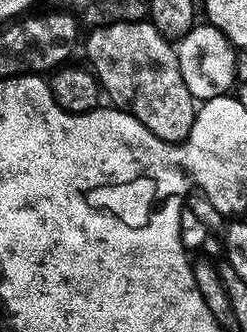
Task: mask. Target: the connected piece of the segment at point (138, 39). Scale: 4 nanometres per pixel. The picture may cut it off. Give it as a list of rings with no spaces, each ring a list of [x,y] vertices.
[[[142,21],[140,23],[109,23],[105,27],[94,27],[88,32],[89,36],[85,39],[85,55],[88,66],[91,68],[94,75],[97,77],[97,82],[101,85],[102,92],[109,93],[112,89],[117,94],[117,99],[121,105],[127,105],[128,110],[138,119],[147,129],[151,129],[151,133],[155,133],[155,137],[159,137],[162,143],[180,143],[191,133],[193,119],[196,117],[198,108],[195,106],[193,94],[187,89],[187,81],[183,81],[183,73],[179,73],[179,61],[174,44],[170,40],[165,39],[160,35],[159,30],[150,21]]]

